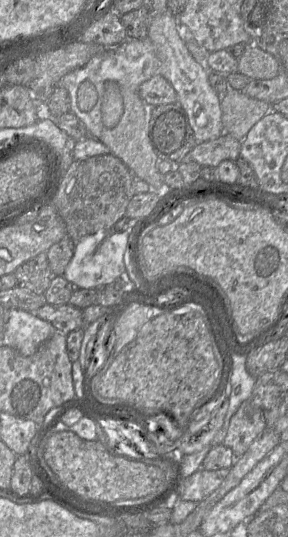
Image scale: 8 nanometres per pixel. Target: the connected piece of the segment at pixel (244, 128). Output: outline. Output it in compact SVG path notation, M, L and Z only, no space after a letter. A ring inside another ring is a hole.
M229 88L221 97L223 133L242 141L249 130L271 110L272 104Z

